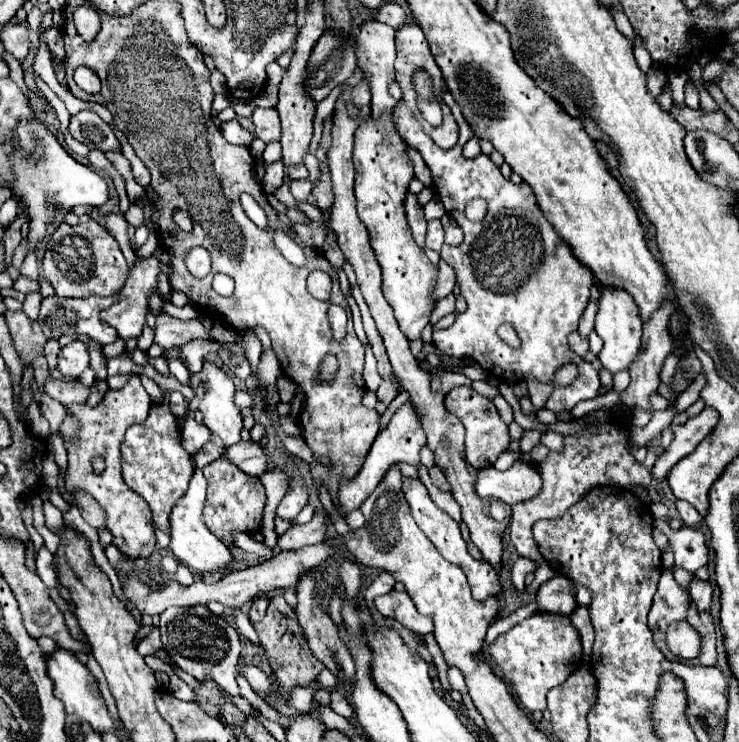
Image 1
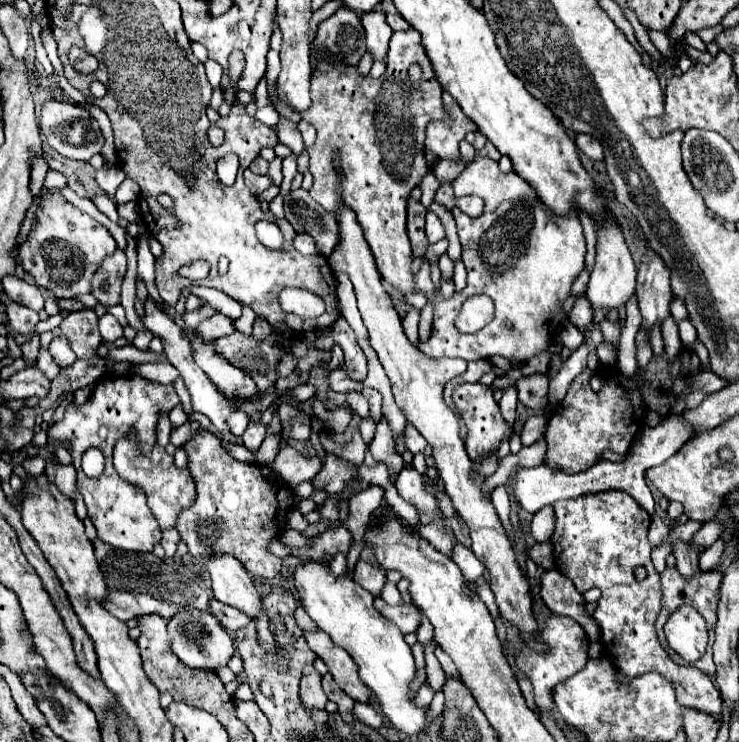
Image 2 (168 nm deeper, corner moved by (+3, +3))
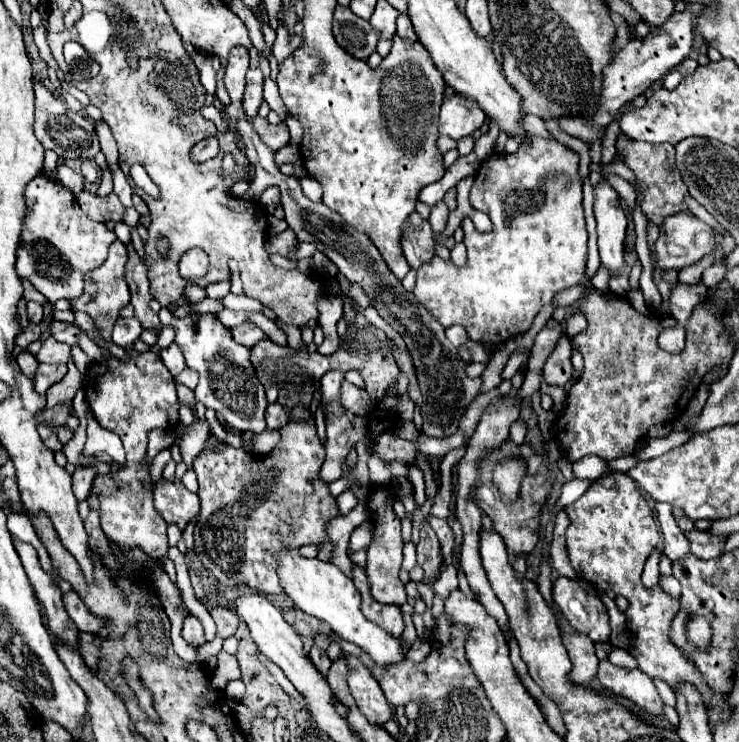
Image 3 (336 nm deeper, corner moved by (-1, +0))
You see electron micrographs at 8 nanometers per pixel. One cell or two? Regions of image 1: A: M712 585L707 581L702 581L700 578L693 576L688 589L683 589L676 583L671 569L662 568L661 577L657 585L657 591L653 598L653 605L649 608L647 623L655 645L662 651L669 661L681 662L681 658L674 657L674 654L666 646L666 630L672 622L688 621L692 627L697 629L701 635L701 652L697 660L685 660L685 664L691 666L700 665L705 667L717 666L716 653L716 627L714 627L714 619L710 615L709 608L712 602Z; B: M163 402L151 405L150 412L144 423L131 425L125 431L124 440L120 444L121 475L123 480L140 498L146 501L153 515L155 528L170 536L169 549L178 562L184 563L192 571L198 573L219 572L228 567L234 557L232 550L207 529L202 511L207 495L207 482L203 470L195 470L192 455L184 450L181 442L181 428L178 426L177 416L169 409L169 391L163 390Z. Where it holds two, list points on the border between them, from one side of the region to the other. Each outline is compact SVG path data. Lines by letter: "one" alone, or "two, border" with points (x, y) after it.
A: two, border (687, 590), (687, 593), (699, 610), (708, 610)
B: two, border (195, 470), (186, 491), (175, 503), (169, 514), (170, 535)

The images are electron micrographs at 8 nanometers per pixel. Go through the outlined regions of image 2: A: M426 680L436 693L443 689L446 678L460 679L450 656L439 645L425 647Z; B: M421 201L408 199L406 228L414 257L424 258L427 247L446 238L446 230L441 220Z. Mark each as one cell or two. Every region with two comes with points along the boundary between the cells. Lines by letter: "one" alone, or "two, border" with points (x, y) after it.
A: two, border (435, 645), (434, 655), (438, 659), (440, 668), (446, 677)
B: two, border (428, 211), (425, 215), (424, 232), (429, 244)

